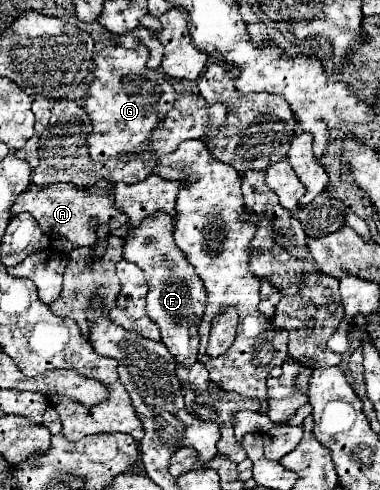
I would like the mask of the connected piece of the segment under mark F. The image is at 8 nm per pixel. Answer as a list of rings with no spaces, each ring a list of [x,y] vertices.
[[[158,213],[156,217],[148,217],[148,221],[144,221],[144,225],[134,229],[126,237],[124,243],[126,243],[124,259],[134,261],[146,273],[146,281],[150,287],[146,297],[148,301],[146,313],[160,327],[164,345],[168,345],[168,351],[174,355],[174,359],[180,365],[184,367],[194,365],[198,355],[198,345],[200,345],[198,325],[204,313],[206,293],[194,269],[188,265],[188,259],[184,257],[184,253],[176,249],[174,221],[170,217],[164,217],[162,213]]]

